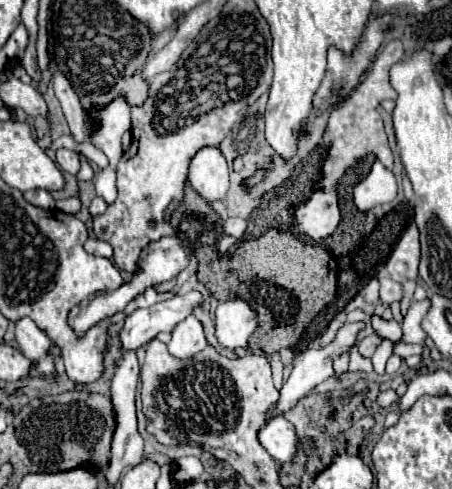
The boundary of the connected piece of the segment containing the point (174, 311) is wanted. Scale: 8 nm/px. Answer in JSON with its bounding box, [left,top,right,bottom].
[118,291,200,351]

